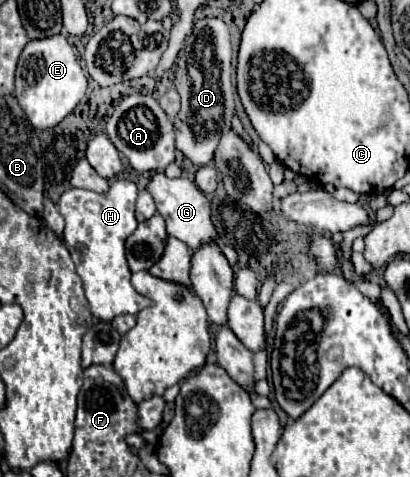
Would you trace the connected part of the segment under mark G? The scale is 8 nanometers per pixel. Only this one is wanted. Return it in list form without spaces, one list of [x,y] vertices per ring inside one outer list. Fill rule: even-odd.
[[[156,173],[152,177],[150,185],[148,185],[148,191],[154,195],[158,213],[166,219],[168,235],[184,241],[190,249],[198,249],[206,243],[216,243],[218,241],[216,227],[210,219],[210,201],[192,181],[188,181],[186,177],[168,179],[164,173]]]

